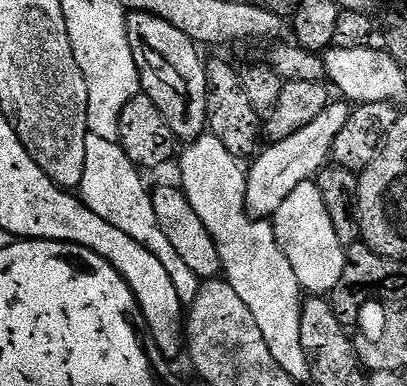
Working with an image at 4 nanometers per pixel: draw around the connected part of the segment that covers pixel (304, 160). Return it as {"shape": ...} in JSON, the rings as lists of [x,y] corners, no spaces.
{"shape":[[[344,99],[330,100],[329,106],[307,127],[295,131],[291,135],[274,140],[265,150],[262,148],[256,154],[255,162],[250,167],[245,177],[245,188],[243,200],[245,212],[250,215],[269,215],[277,208],[277,203],[282,201],[288,193],[300,190],[305,182],[316,178],[322,169],[326,168],[327,160],[330,158],[335,135],[343,129],[343,123],[347,123],[351,112],[350,102]]]}

